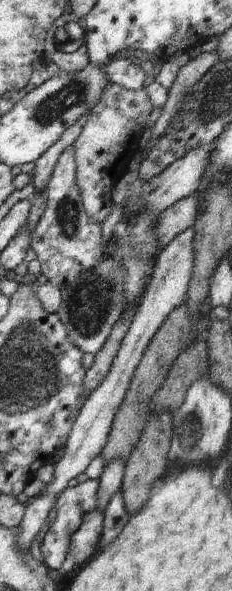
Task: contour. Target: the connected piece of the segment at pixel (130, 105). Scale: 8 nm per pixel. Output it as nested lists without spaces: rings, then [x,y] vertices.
[[[115,83],[105,86],[99,102],[90,110],[89,120],[83,125],[79,138],[72,144],[75,152],[77,188],[87,216],[103,224],[113,208],[112,188],[122,170],[134,163],[138,152],[138,139],[147,126],[153,106],[145,89],[129,90]]]

